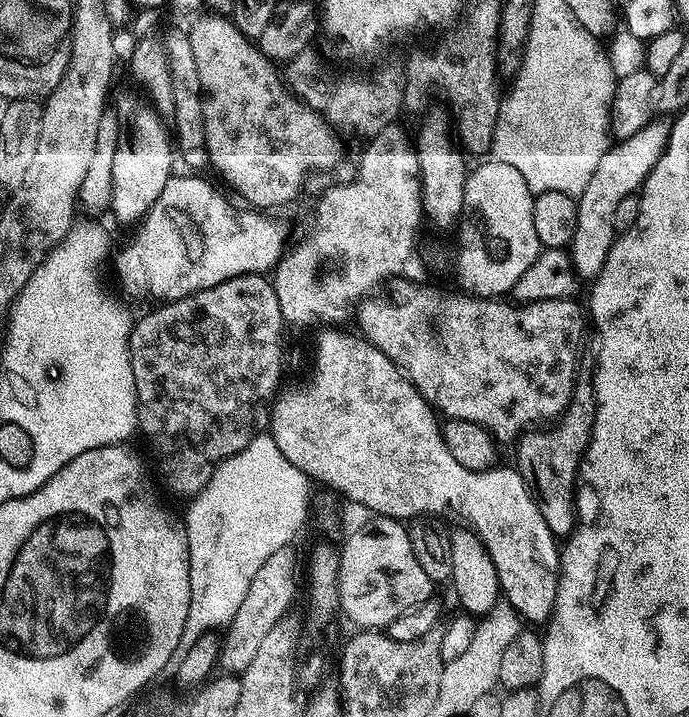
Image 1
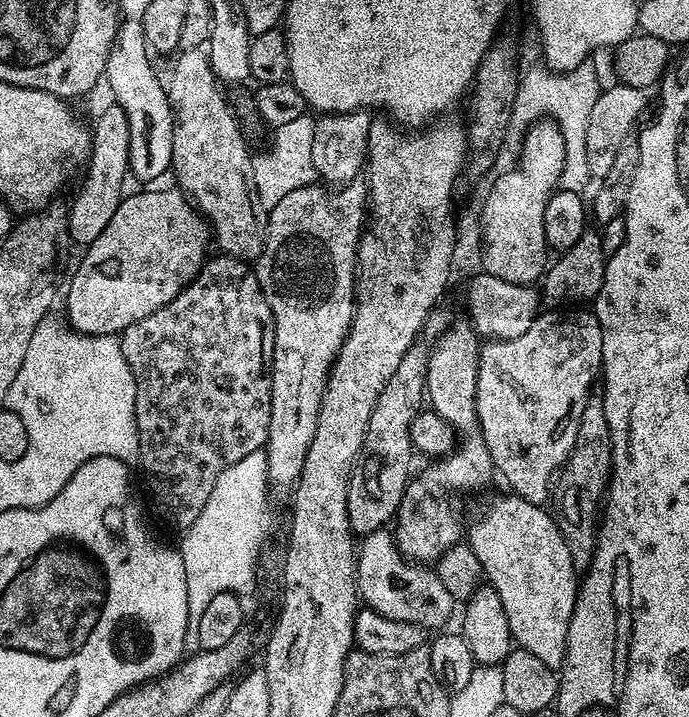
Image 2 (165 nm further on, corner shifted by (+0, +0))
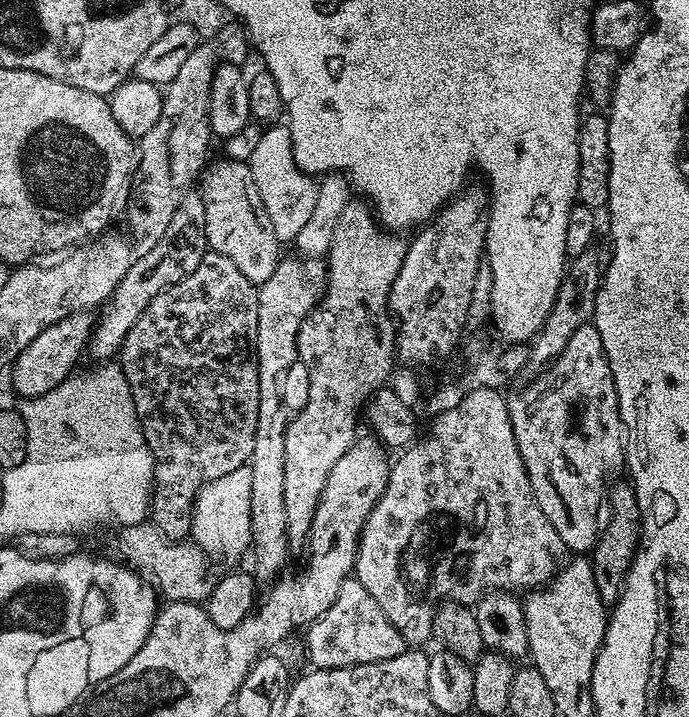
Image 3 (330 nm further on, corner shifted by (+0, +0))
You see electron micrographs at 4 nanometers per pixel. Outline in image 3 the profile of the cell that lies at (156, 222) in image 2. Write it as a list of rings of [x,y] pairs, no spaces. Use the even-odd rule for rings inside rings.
[[[91,311],[72,313],[61,321],[54,322],[46,330],[42,330],[38,338],[34,339],[30,345],[26,346],[18,354],[15,363],[11,365],[12,384],[16,387],[16,392],[20,398],[31,398],[41,396],[54,386],[61,384],[67,376],[73,375],[76,363],[80,360],[80,355],[85,355],[89,347],[89,340],[93,334],[94,316]]]

